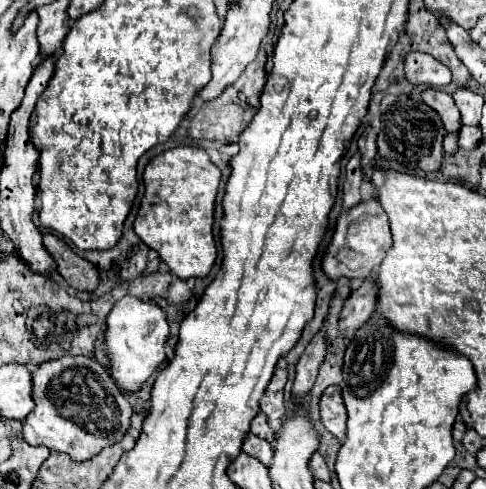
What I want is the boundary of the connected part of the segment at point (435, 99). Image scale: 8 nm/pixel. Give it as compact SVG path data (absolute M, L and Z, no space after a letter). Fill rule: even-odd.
M428 88L422 94L422 100L440 114L446 134L458 134L460 132L460 128L462 128L460 112L458 112L458 108L456 108L450 94L446 94L442 90L436 90L436 88Z

